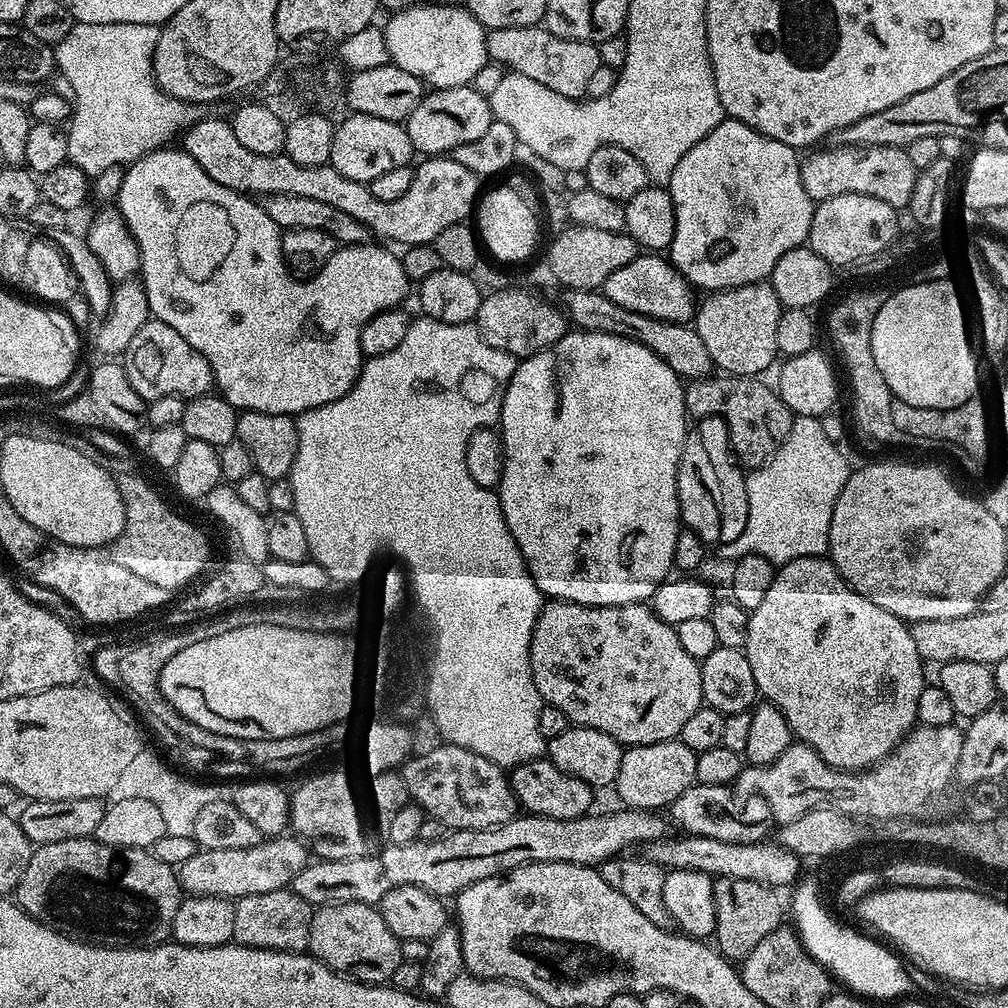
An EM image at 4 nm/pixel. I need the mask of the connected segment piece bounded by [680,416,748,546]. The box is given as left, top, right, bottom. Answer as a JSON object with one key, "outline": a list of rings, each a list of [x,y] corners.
{"outline":[[[707,416],[695,421],[694,427],[689,431],[685,441],[684,449],[680,455],[680,461],[684,466],[692,468],[696,478],[704,480],[704,488],[710,490],[710,494],[720,504],[718,510],[724,518],[720,526],[706,526],[704,522],[696,522],[696,528],[690,526],[690,522],[682,522],[683,527],[689,532],[698,534],[706,546],[723,546],[734,542],[742,530],[746,530],[746,518],[748,517],[748,502],[742,485],[746,480],[746,472],[736,459],[736,453],[732,450],[730,434],[726,422],[720,416]]]}

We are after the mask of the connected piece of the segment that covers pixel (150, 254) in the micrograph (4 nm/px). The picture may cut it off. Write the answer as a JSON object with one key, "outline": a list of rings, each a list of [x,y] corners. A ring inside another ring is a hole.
{"outline":[[[174,147],[157,148],[133,164],[127,165],[118,197],[120,217],[126,222],[132,237],[136,239],[136,245],[140,251],[138,276],[146,290],[149,313],[155,319],[172,326],[190,346],[198,350],[203,358],[206,358],[210,364],[210,370],[213,371],[215,391],[223,396],[226,402],[230,402],[230,406],[234,406],[238,410],[292,416],[293,414],[309,412],[311,408],[326,406],[327,403],[342,398],[354,386],[362,367],[362,353],[360,351],[362,326],[379,312],[385,312],[387,308],[395,308],[405,303],[403,301],[404,295],[408,292],[410,281],[408,275],[402,270],[400,256],[388,249],[391,247],[381,246],[376,242],[337,247],[335,249],[337,252],[332,257],[329,255],[325,259],[319,272],[297,286],[296,296],[287,296],[290,269],[286,263],[282,229],[272,221],[270,214],[266,214],[263,207],[253,197],[242,192],[235,192],[218,182],[214,182],[214,178],[210,178],[210,174],[206,174],[206,170],[202,170],[202,166],[198,166],[198,162],[194,162],[194,158],[190,158],[188,152]]]}

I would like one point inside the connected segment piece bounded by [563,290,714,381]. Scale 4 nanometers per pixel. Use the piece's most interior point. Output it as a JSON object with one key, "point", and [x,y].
{"point":[678,345]}

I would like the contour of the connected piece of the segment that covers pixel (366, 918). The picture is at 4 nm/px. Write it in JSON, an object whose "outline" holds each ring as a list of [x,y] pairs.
{"outline":[[[362,902],[325,904],[313,911],[308,952],[341,976],[362,984],[384,984],[402,965],[400,942],[386,926],[379,907]]]}

